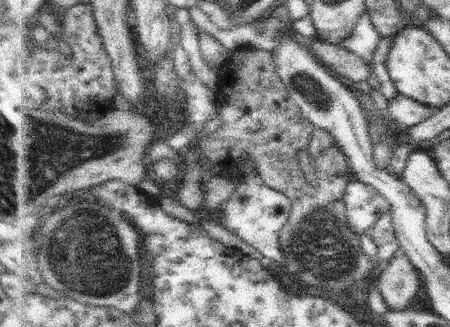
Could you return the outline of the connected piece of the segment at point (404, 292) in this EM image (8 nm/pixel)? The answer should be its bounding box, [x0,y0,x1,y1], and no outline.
[378,252,422,311]

